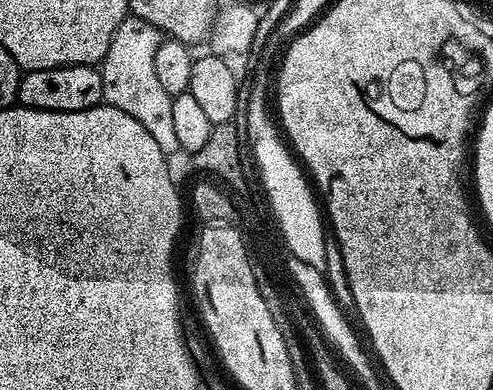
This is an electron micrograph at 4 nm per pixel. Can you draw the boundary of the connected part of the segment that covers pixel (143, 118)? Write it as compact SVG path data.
M128 16L114 33L113 44L101 63L100 74L104 103L133 116L153 136L163 154L173 156L180 151L177 135L174 134L173 96L158 82L154 71L154 57L162 41L162 31L147 21Z

